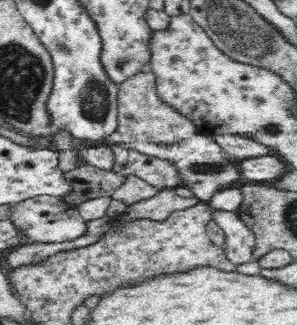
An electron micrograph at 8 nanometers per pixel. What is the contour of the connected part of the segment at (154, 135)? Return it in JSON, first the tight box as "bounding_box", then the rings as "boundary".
{"bounding_box":[104,71,199,145],"boundary":[[[150,71],[139,72],[118,84],[118,127],[104,137],[108,145],[143,141],[157,145],[174,145],[199,133],[196,125],[172,107],[158,100],[156,79]]]}

